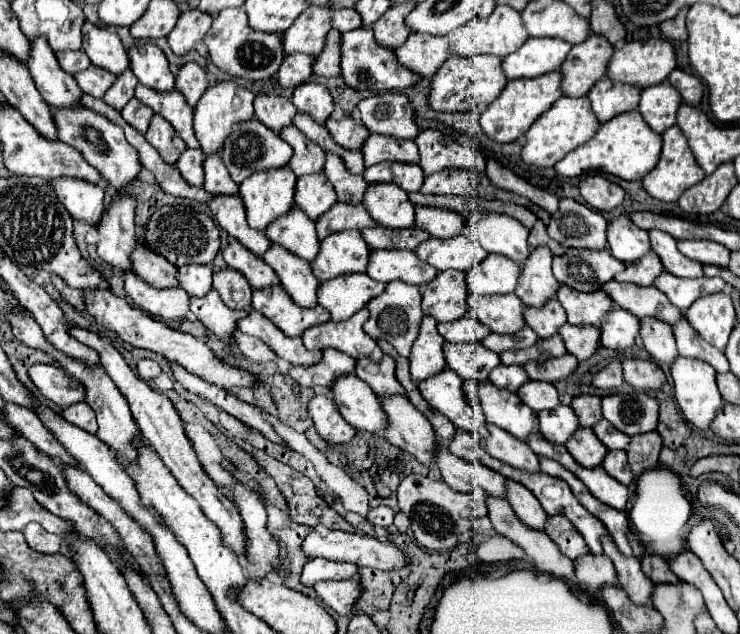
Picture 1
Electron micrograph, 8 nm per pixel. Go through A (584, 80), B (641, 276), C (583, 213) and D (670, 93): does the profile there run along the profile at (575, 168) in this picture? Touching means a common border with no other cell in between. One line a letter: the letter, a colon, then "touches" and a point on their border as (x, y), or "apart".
A: apart
B: apart
C: apart
D: touches (647, 123)

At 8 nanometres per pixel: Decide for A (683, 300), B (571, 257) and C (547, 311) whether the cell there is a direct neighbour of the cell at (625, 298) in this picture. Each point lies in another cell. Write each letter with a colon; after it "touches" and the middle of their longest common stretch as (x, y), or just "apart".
A: touches (667, 297)
B: touches (606, 282)
C: apart

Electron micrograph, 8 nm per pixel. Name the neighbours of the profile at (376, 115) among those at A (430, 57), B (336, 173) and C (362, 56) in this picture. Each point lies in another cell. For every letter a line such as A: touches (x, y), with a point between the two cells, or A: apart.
A: apart
B: apart
C: touches (385, 91)

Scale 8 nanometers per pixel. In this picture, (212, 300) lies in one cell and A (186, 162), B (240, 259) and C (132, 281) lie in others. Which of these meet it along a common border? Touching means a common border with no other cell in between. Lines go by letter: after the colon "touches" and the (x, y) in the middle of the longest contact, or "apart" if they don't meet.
A: apart
B: apart
C: touches (188, 305)

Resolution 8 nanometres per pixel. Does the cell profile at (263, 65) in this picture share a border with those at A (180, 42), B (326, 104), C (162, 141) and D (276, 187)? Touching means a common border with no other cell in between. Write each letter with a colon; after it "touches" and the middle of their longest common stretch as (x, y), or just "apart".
A: touches (209, 28)
B: apart
C: apart
D: apart

